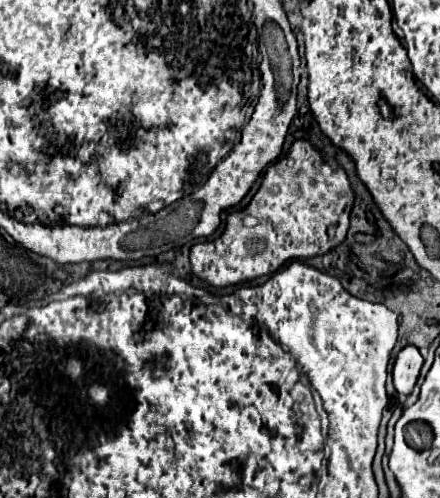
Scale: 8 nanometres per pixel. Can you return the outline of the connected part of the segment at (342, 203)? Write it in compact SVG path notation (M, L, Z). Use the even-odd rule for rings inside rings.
M296 139L290 153L268 167L250 205L244 211L228 215L224 233L214 241L198 243L190 249L192 273L212 287L230 287L272 275L290 259L326 255L346 239L352 203L354 193L344 169L338 163L324 159L310 141ZM246 215L256 217L258 223L254 227L246 227ZM258 239L260 251L252 251L250 243Z

